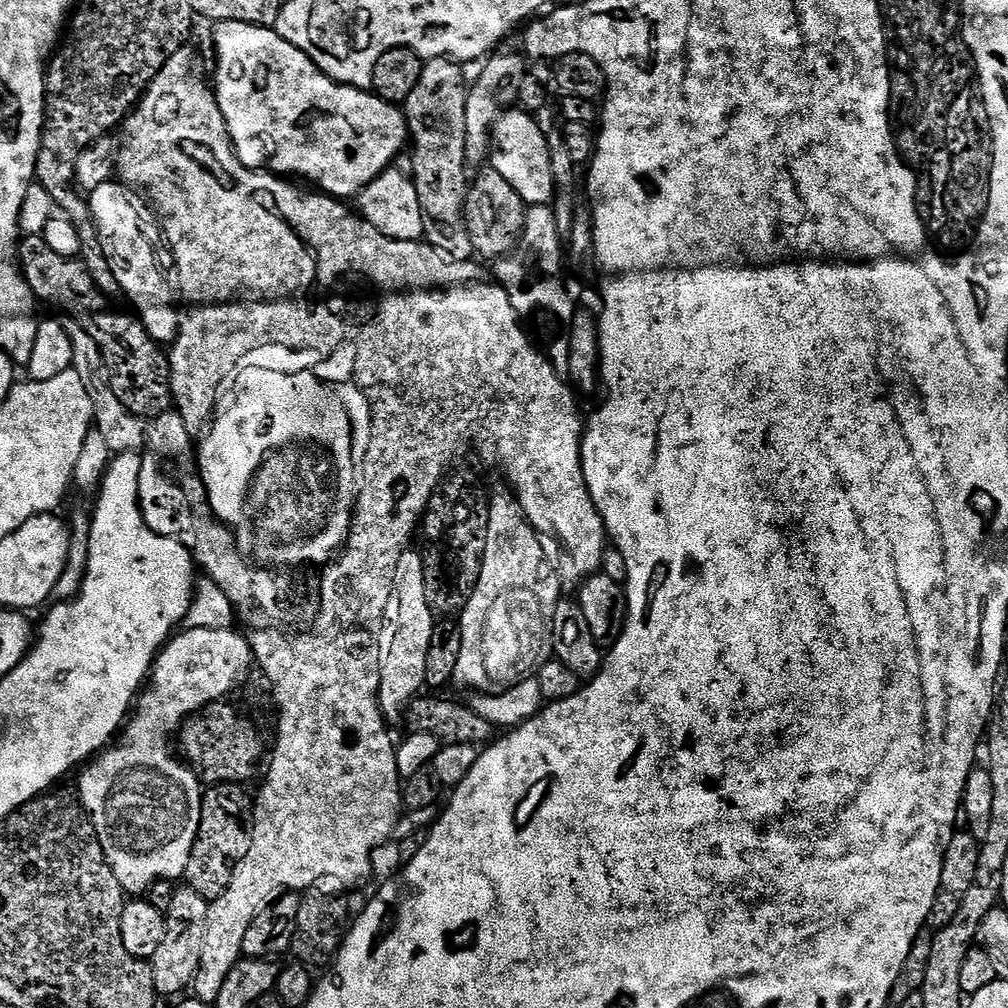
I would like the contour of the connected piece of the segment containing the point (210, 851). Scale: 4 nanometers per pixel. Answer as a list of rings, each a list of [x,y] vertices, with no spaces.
[[[221,782],[211,785],[203,793],[202,810],[198,834],[190,850],[190,862],[184,876],[187,887],[205,896],[209,902],[217,900],[227,890],[232,881],[232,871],[242,858],[246,858],[252,841],[252,813],[254,800],[236,782]]]

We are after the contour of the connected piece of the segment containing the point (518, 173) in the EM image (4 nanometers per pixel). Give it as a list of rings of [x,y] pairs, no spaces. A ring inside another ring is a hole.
[[[501,115],[491,131],[490,166],[524,199],[528,206],[548,206],[557,193],[550,166],[548,132],[540,129],[538,119],[531,115]]]

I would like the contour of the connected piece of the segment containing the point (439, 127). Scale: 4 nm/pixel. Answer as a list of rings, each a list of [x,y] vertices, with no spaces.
[[[434,56],[424,60],[422,78],[414,85],[410,98],[402,105],[405,120],[410,133],[410,161],[413,164],[412,182],[417,188],[418,203],[421,206],[423,239],[433,244],[442,254],[450,254],[452,260],[471,260],[474,249],[470,242],[470,230],[464,217],[464,197],[470,187],[470,168],[465,163],[466,156],[466,108],[470,89],[469,81],[464,81],[464,72],[459,63],[446,56]]]

